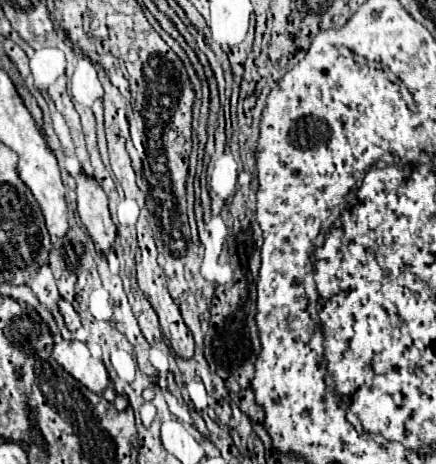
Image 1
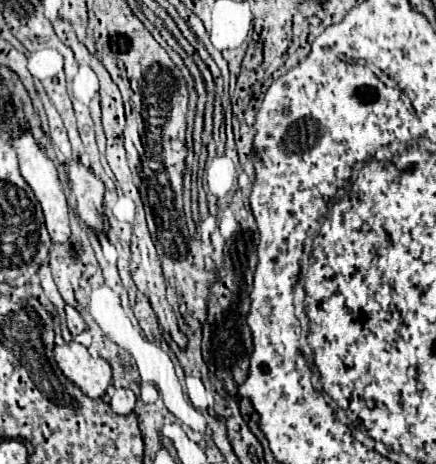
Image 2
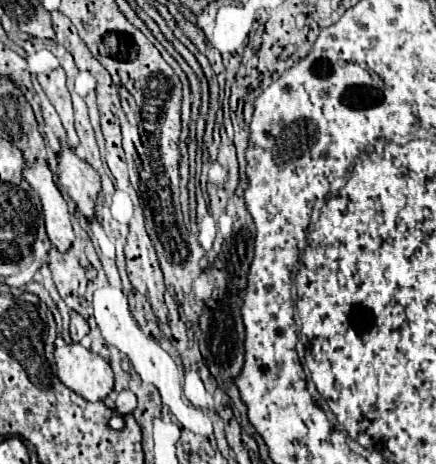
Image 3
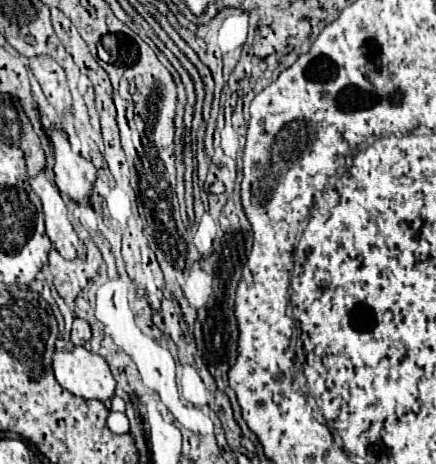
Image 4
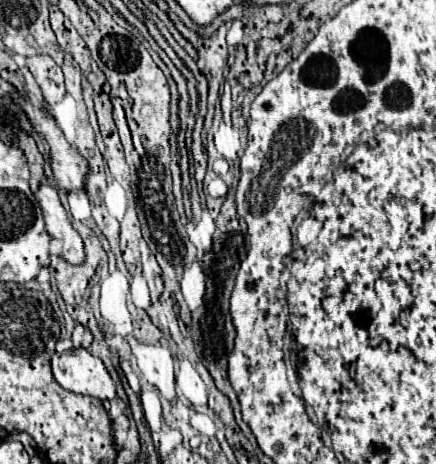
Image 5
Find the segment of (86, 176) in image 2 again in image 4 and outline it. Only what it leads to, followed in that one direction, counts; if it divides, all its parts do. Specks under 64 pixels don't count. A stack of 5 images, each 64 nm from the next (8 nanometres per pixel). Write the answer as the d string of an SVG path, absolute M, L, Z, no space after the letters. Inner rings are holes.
M52 130L52 146L54 146L54 174L56 174L56 186L60 192L68 194L78 204L86 204L92 186L96 180L96 168L90 168L90 182L86 182L86 170L84 170L84 158L70 150L70 142L62 130Z

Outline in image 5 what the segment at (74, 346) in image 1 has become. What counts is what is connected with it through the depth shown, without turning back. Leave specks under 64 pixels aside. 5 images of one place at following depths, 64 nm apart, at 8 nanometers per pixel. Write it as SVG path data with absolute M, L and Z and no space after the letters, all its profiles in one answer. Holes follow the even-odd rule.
M84 348L68 350L52 356L52 372L56 382L74 394L92 396L98 400L114 400L116 384L110 378L104 362Z

